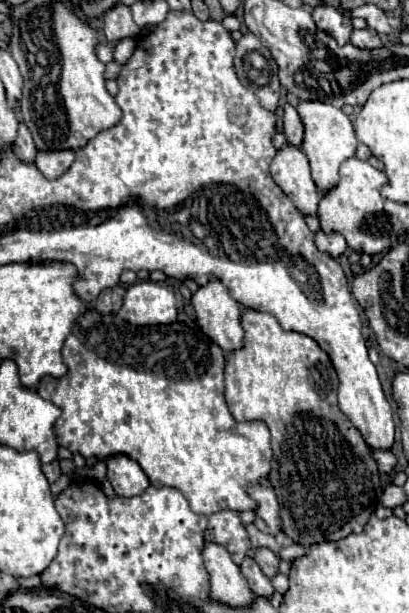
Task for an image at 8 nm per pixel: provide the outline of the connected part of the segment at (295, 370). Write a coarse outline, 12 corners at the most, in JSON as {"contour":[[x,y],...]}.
{"contour":[[243,309],[237,421],[271,429],[285,535],[361,533],[383,489],[315,339]]}

